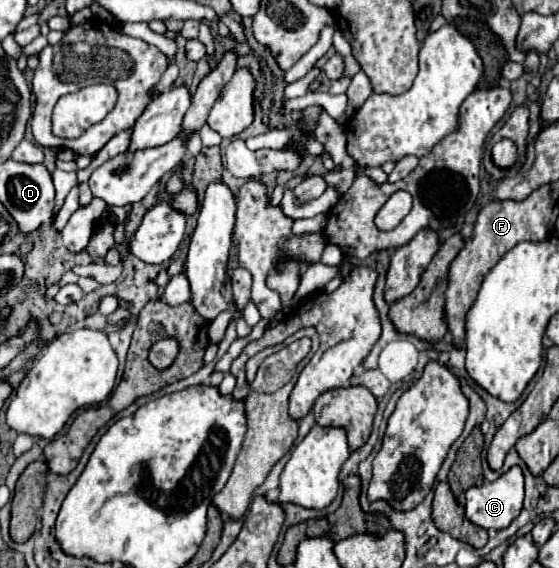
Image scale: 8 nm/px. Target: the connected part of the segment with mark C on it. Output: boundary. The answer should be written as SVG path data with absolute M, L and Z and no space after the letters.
M512 466L494 482L484 482L482 486L472 486L466 492L466 518L484 530L506 528L522 510L524 500L524 474L520 466Z

